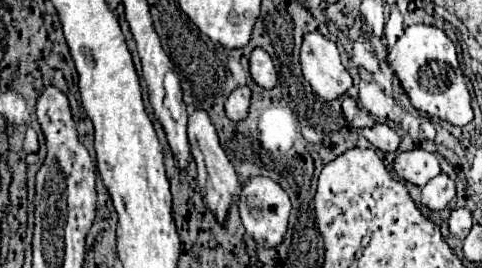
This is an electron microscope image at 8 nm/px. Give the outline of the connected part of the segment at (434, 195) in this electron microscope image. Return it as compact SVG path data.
M439 173L423 187L423 205L427 205L429 209L443 211L453 197L455 197L455 181L445 173Z

